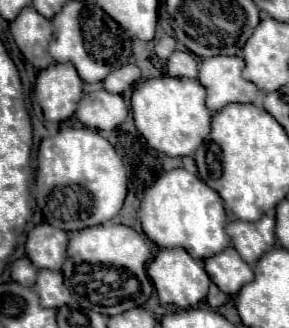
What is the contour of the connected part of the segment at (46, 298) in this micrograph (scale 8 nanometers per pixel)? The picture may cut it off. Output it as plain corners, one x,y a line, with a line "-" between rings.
39,270
35,292
41,298
41,306
45,308
61,308
71,300
71,294
63,284
61,272
53,270

